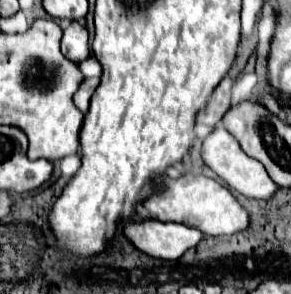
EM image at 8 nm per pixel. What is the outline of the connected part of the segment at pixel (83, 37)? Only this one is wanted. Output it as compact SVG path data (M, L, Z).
M77 21L69 23L63 31L63 39L61 39L61 51L67 59L71 59L73 63L81 63L85 61L91 51L89 51L89 35L87 29L81 27Z

